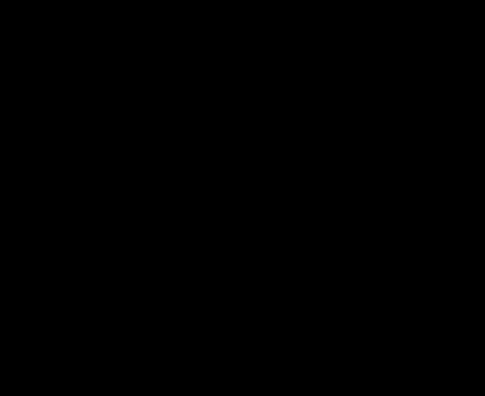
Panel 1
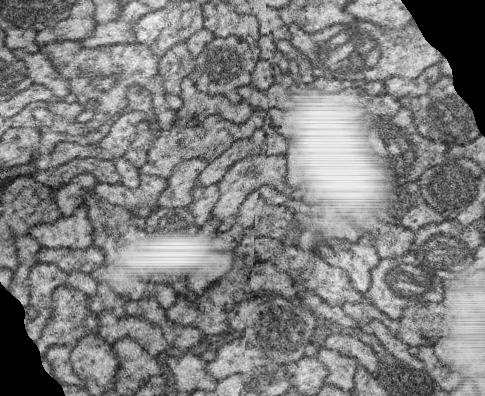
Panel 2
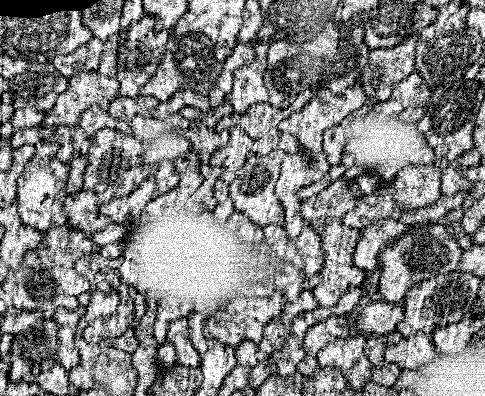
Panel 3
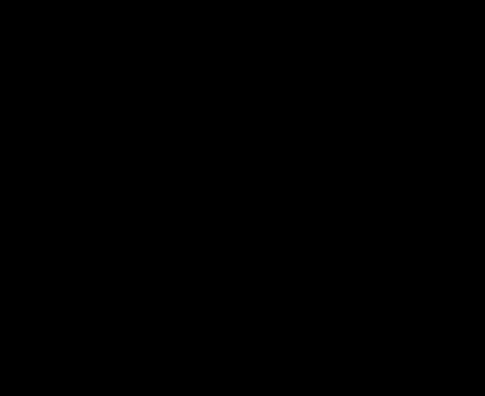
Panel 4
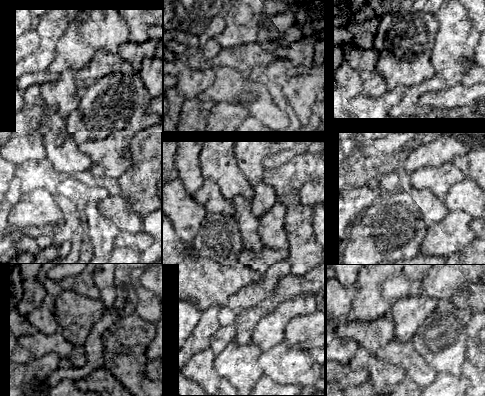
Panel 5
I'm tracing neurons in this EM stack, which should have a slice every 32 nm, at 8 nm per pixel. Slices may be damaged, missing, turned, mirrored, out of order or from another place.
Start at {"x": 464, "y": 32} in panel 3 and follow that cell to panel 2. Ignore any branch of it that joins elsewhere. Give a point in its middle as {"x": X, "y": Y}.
{"x": 446, "y": 247}

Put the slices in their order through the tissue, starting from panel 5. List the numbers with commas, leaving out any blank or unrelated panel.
5, 2, 3

